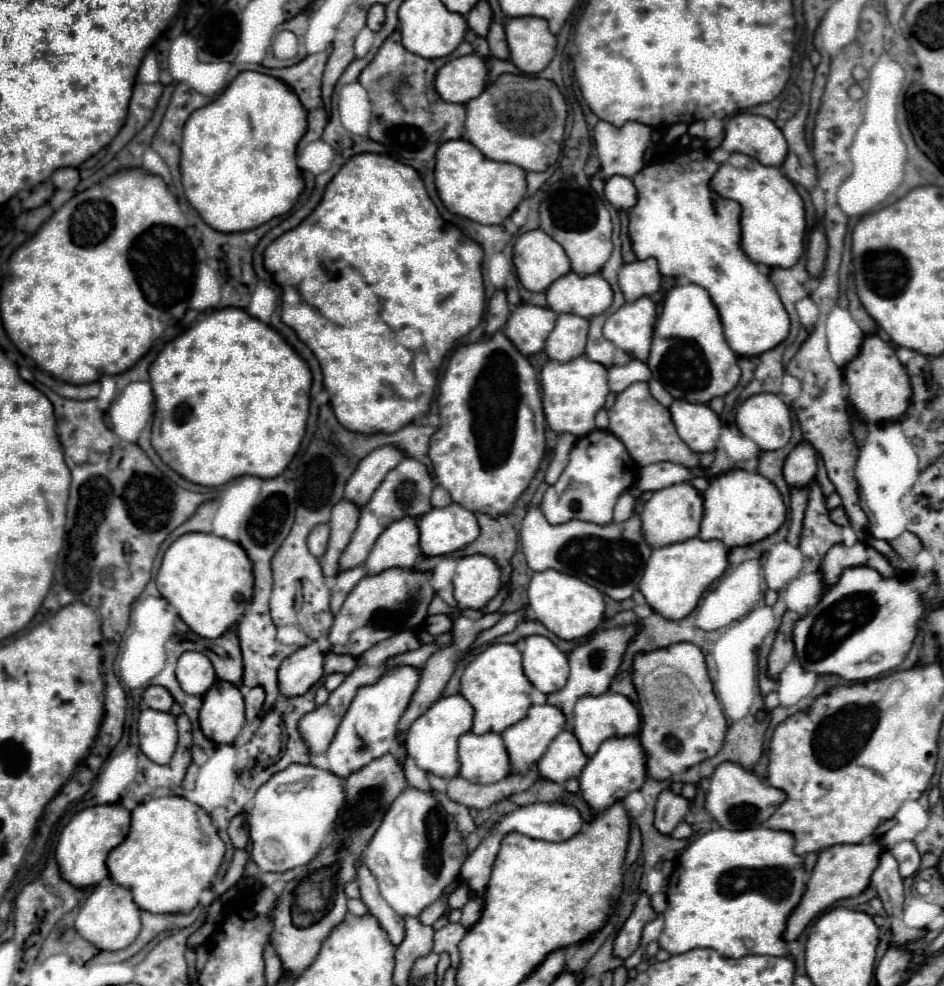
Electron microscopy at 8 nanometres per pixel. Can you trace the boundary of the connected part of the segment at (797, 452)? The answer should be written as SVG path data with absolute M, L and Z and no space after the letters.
M802 441L790 451L784 465L784 479L790 487L806 487L816 475L816 449Z

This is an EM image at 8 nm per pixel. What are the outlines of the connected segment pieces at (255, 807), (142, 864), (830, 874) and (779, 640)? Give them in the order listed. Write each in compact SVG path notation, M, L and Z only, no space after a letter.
M290 765L264 783L254 797L248 829L252 843L252 861L266 871L288 871L306 865L322 847L326 835L334 829L336 815L344 805L344 787L340 777L312 765Z
M156 797L140 803L132 811L128 837L110 851L106 867L110 879L132 891L134 903L150 913L188 913L198 905L200 893L210 887L224 857L224 843L212 827L210 815L184 797Z
M866 841L866 843L858 843L858 845L834 845L824 849L818 855L818 861L812 869L810 879L806 881L806 891L800 899L800 903L796 905L796 909L792 911L792 915L786 921L786 929L784 929L784 941L794 941L800 937L800 933L808 927L808 923L820 915L822 911L830 909L834 903L848 899L848 897L856 897L860 895L868 883L870 883L870 875L878 865L878 855L884 851L884 847L878 841Z
M786 611L782 617L782 625L778 629L774 647L768 655L768 677L778 681L778 675L782 673L782 667L786 667L786 663L790 663L790 659L794 659L794 643L792 643L792 629L794 623L798 623L802 615L796 611Z

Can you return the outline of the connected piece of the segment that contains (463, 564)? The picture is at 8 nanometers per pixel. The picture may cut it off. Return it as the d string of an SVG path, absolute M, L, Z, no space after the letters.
M468 555L456 561L452 579L458 609L482 609L500 589L500 569L484 555Z

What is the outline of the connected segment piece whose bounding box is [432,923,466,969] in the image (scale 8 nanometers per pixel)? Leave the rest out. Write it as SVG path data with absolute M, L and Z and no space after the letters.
M448 923L444 929L434 933L434 953L448 953L452 967L458 969L460 967L460 951L458 951L458 943L464 939L466 929L460 923Z

